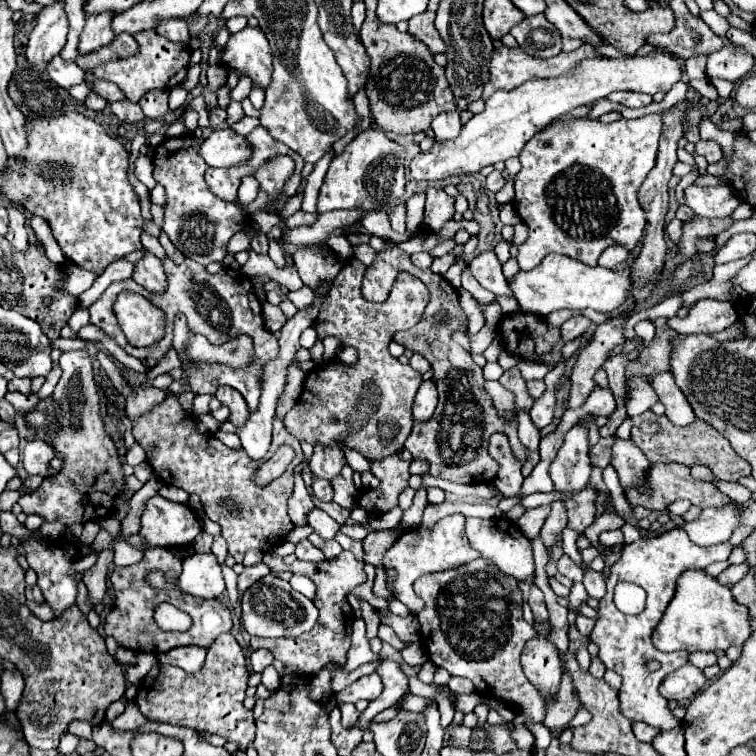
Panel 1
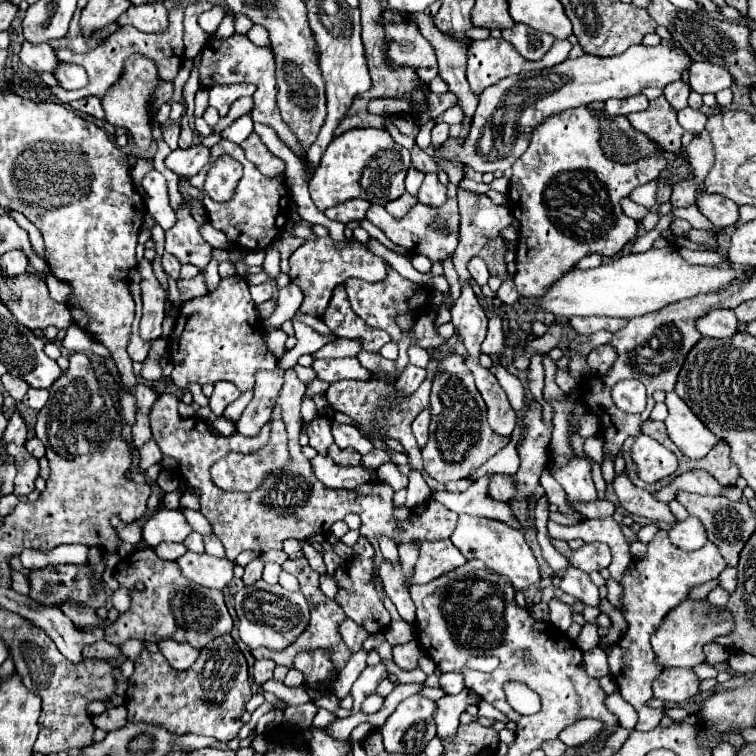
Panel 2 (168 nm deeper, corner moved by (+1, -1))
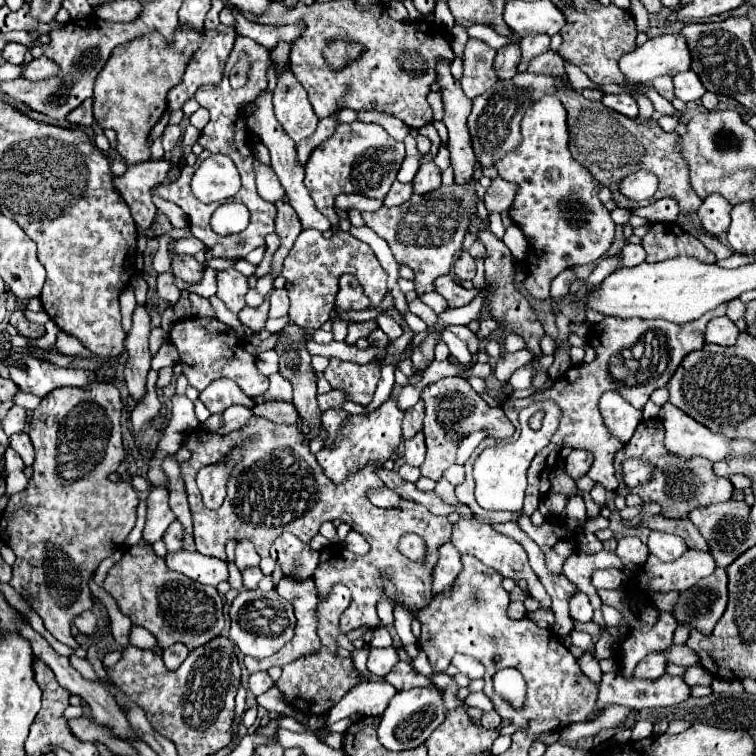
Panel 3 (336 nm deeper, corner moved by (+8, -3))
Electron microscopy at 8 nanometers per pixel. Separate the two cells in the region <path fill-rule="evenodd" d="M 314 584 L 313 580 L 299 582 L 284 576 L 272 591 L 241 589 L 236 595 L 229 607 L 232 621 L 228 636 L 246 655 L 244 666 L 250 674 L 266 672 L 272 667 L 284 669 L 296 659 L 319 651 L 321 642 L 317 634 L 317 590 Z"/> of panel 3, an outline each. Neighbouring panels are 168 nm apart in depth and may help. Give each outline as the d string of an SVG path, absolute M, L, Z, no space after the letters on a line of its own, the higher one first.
M284 576L283 579L280 579L280 583L276 585L275 590L280 596L284 597L287 601L290 601L292 606L294 606L297 620L294 637L292 637L292 640L289 641L283 649L280 649L280 651L270 657L255 659L254 657L246 656L246 658L244 658L244 666L246 666L247 671L250 671L250 674L266 672L272 667L280 667L284 669L288 664L296 661L296 659L301 659L319 651L321 642L317 634L317 590L314 584L313 580L304 580L304 582L299 582L294 578L286 576Z
M245 589L240 591L229 607L229 616L232 619L229 639L246 656L255 659L270 657L283 649L294 637L297 622L294 606L275 589L266 592Z

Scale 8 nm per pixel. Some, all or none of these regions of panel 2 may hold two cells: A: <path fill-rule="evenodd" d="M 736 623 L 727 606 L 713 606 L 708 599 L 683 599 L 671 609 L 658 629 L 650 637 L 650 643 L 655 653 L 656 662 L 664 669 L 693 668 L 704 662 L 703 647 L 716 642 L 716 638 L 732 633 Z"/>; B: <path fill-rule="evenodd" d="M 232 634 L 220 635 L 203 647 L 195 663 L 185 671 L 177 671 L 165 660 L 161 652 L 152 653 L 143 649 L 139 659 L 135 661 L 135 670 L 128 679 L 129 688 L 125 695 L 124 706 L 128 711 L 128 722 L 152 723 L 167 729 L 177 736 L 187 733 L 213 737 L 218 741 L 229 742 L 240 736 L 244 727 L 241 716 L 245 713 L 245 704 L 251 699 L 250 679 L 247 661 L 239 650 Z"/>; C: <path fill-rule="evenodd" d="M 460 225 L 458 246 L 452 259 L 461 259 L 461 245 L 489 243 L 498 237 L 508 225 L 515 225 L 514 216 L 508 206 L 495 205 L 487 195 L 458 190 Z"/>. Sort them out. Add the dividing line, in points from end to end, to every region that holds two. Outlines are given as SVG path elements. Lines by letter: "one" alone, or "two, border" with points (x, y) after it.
A: one
B: one
C: one

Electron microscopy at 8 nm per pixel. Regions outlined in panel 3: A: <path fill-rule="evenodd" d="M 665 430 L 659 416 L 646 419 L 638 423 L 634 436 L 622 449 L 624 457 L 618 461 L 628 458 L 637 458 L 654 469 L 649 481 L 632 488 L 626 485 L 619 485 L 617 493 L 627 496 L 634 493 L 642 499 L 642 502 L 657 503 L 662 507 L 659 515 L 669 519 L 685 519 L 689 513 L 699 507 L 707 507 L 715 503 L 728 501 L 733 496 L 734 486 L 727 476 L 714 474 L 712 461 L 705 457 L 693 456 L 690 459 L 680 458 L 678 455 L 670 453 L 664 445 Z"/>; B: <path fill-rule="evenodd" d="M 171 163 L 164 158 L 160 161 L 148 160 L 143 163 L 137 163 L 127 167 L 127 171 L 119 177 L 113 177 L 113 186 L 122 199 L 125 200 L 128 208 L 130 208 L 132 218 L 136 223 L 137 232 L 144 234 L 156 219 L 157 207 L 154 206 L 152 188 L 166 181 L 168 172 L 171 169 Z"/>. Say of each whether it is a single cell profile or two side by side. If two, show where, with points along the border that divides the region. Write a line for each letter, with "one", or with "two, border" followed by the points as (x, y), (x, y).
A: one
B: one

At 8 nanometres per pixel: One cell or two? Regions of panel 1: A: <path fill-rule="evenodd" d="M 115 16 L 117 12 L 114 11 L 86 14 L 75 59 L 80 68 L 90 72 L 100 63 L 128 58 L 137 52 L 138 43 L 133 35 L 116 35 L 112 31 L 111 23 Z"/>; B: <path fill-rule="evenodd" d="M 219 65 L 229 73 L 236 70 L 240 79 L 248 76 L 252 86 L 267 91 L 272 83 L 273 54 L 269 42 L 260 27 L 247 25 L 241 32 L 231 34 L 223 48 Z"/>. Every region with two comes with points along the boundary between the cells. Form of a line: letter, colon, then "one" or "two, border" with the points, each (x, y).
A: two, border (117, 35), (105, 46), (87, 54), (79, 53)
B: one

